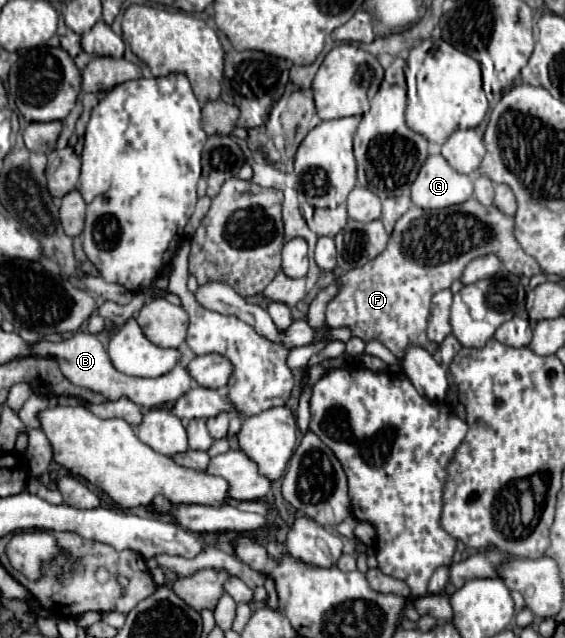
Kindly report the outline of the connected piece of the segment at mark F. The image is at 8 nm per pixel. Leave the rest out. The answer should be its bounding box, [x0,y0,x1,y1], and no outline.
[327,197,541,357]

